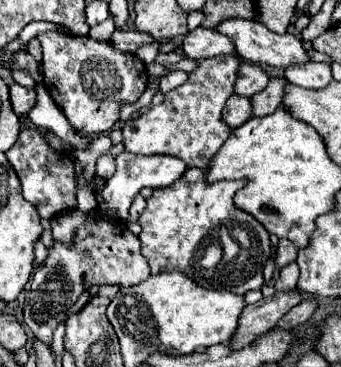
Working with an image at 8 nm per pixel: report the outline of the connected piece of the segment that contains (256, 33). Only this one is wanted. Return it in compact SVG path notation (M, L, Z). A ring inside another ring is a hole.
M243 18L227 20L227 24L221 24L219 32L231 36L235 40L237 54L243 60L249 60L249 62L255 62L255 64L267 64L267 66L275 66L275 68L287 70L289 66L311 62L309 54L305 52L303 44L301 44L301 40L297 36L293 36L293 34L275 34L259 20L243 20Z

